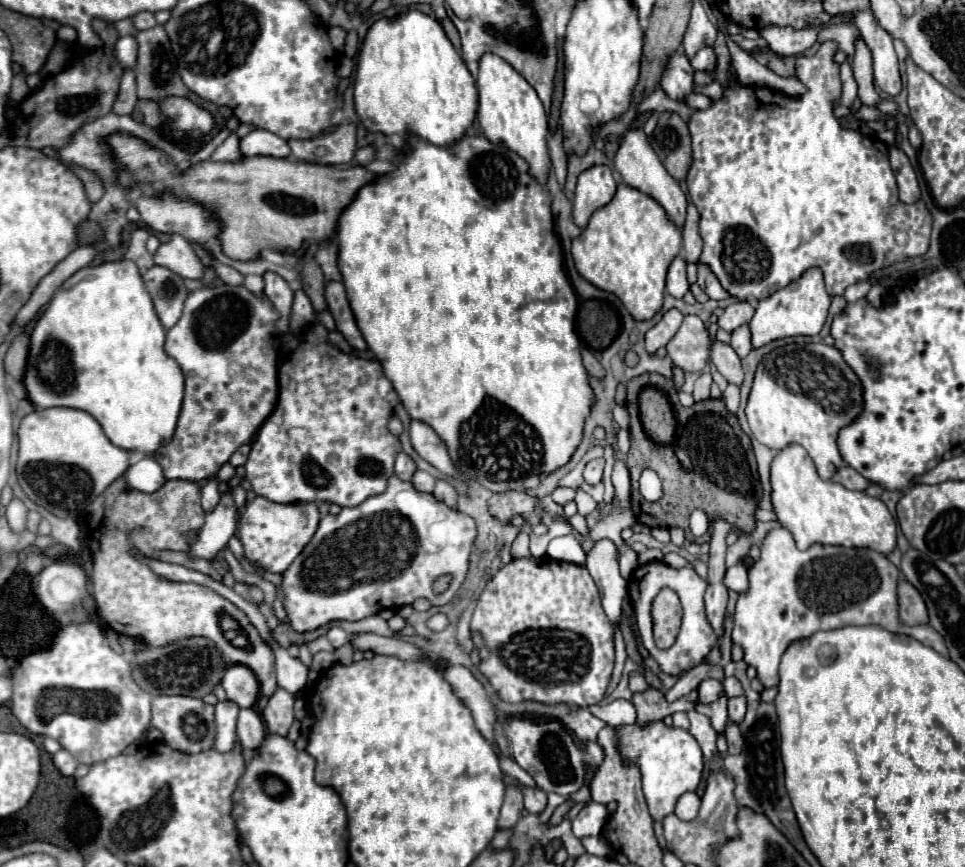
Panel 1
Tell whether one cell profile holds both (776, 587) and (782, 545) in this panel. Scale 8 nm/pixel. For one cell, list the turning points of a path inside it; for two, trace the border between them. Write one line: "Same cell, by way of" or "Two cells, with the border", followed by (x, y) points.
Same cell, by way of (793, 566)

